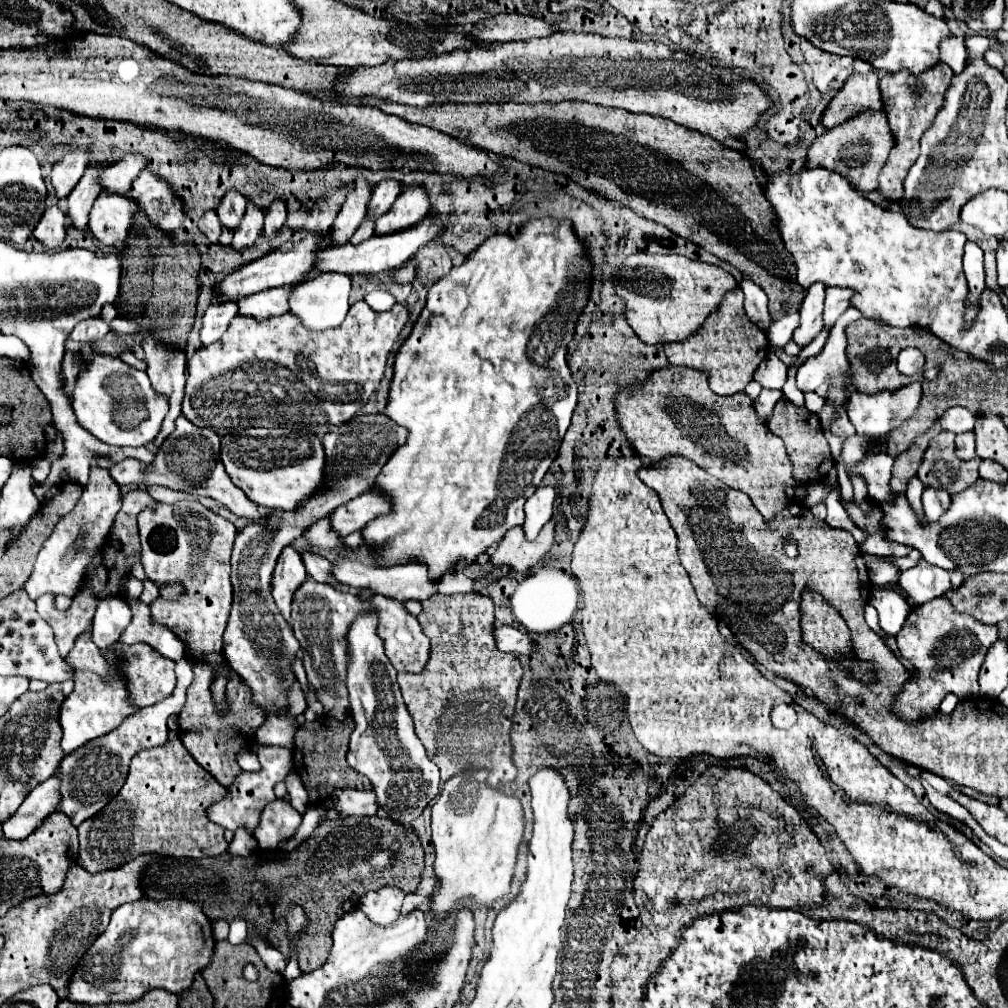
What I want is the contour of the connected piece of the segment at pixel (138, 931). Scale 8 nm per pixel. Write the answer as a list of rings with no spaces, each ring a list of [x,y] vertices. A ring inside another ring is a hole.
[[[140,899],[134,903],[124,903],[112,911],[110,925],[102,935],[96,937],[94,947],[90,947],[82,955],[80,965],[70,977],[66,999],[86,1005],[130,1003],[140,999],[146,991],[158,987],[174,995],[180,995],[192,985],[194,975],[202,971],[206,963],[210,963],[212,951],[214,951],[212,925],[196,903],[190,903],[186,899],[162,899],[162,901]]]

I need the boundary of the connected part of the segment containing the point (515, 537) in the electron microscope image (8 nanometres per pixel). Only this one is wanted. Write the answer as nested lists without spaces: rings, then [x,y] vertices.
[[[546,523],[536,537],[534,543],[526,543],[522,537],[522,527],[514,527],[506,533],[506,539],[496,547],[496,551],[490,555],[490,563],[494,567],[508,567],[514,573],[526,573],[532,569],[544,553],[554,543],[554,523]]]

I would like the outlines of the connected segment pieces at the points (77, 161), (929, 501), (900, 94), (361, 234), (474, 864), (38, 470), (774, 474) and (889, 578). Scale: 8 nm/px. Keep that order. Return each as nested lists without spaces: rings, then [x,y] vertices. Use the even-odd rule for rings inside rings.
[[[74,147],[70,153],[66,153],[62,157],[60,163],[56,163],[52,167],[50,181],[52,181],[52,187],[54,187],[56,199],[66,199],[70,195],[70,191],[76,187],[76,183],[80,181],[80,177],[86,171],[88,155],[90,155],[90,151]]]
[[[926,487],[922,493],[922,509],[928,519],[938,519],[942,511],[950,505],[950,495],[946,489],[936,489],[936,487]]]
[[[938,63],[930,71],[924,71],[922,75],[912,75],[910,71],[898,71],[898,73],[888,73],[880,79],[884,111],[888,115],[892,133],[896,137],[896,145],[890,151],[890,157],[880,173],[880,187],[878,187],[878,193],[886,197],[888,203],[894,203],[894,199],[902,195],[902,181],[906,177],[906,171],[914,165],[920,154],[922,133],[926,131],[926,127],[930,127],[938,107],[942,107],[942,93],[946,93],[952,75],[954,73],[946,63]]]
[[[366,218],[355,231],[354,235],[350,238],[350,242],[352,244],[359,244],[371,238],[374,235],[375,222],[376,219],[374,218]]]
[[[466,771],[466,775],[456,775],[444,783],[444,789],[436,797],[432,807],[432,841],[434,841],[434,873],[438,879],[438,889],[430,901],[430,913],[434,919],[446,919],[448,913],[462,901],[472,899],[478,905],[492,907],[498,899],[510,893],[510,879],[514,873],[518,845],[524,833],[522,805],[518,799],[508,797],[486,783],[486,771]]]
[[[38,458],[32,463],[32,478],[36,482],[44,481],[49,475],[51,465],[43,458]]]
[[[666,365],[658,371],[652,371],[650,377],[638,387],[622,389],[614,405],[616,421],[638,455],[654,463],[658,459],[664,459],[666,455],[684,455],[686,459],[698,463],[702,469],[710,471],[710,475],[718,477],[722,483],[750,495],[754,507],[764,515],[764,519],[772,519],[784,505],[794,503],[796,489],[804,485],[792,477],[792,461],[782,439],[774,437],[774,433],[770,433],[768,427],[756,419],[752,399],[744,391],[732,397],[714,395],[714,391],[710,391],[708,387],[708,375],[704,371]]]
[[[872,555],[874,561],[868,561],[866,567],[868,567],[868,575],[870,575],[870,581],[872,585],[896,585],[898,577],[900,577],[900,567],[896,563],[892,563],[888,557],[878,557],[878,555]]]

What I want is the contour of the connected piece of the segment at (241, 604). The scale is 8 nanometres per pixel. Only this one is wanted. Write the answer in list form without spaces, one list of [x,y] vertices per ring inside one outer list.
[[[380,413],[358,415],[344,423],[338,433],[326,433],[322,439],[326,453],[326,473],[320,491],[302,501],[294,511],[274,509],[262,523],[248,523],[236,537],[232,551],[234,605],[224,633],[224,657],[250,689],[252,703],[266,711],[266,721],[256,729],[256,741],[260,745],[276,745],[292,751],[294,735],[300,727],[296,719],[288,717],[288,691],[296,679],[292,663],[298,657],[300,643],[276,607],[274,599],[270,599],[270,571],[274,571],[274,563],[278,561],[280,551],[286,545],[292,545],[294,539],[302,537],[302,533],[314,521],[326,517],[342,503],[370,491],[378,467],[384,465],[386,457],[406,441],[406,435],[408,431],[404,427],[398,427]]]

